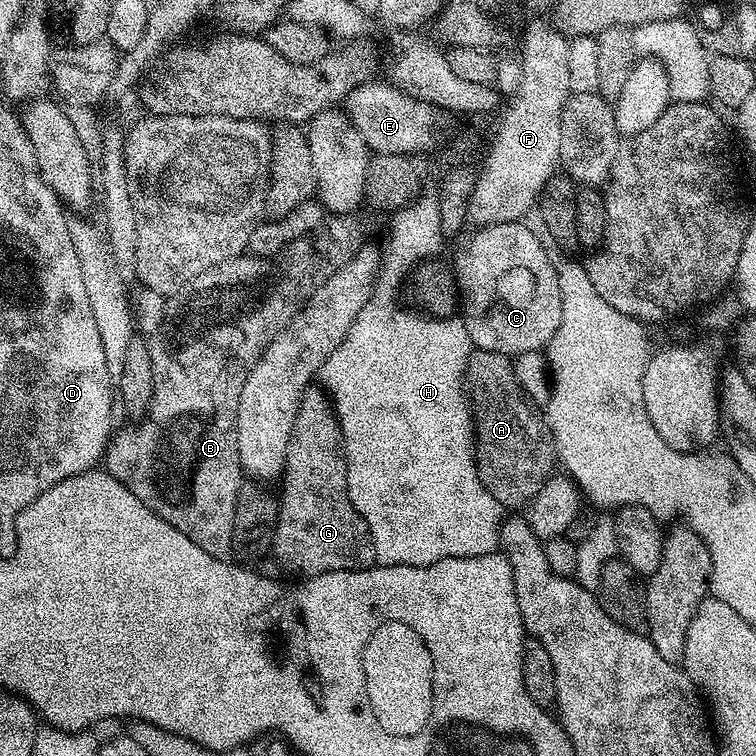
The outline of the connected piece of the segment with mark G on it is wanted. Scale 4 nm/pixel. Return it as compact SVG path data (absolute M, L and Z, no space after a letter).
M309 387L300 397L300 408L286 446L283 482L278 491L280 509L271 555L285 573L293 572L296 578L311 578L331 572L360 572L377 563L366 522L358 510L354 510L348 497L348 461L344 459L344 435L340 433L340 420L328 393L319 387Z

